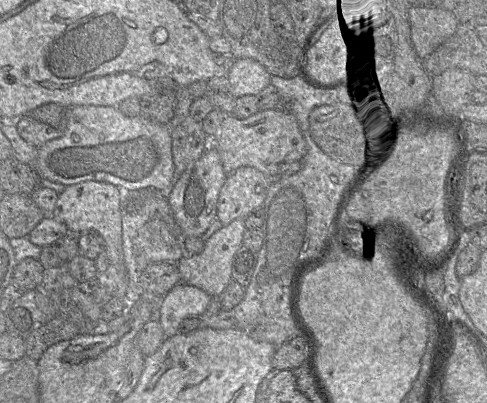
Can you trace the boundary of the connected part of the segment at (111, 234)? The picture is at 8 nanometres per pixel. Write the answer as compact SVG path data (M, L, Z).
M84 181L66 186L59 194L51 217L64 223L73 235L94 231L102 236L109 266L105 272L98 274L97 279L100 286L105 287L111 297L123 299L126 302L129 276L123 251L122 190L113 184L98 181Z

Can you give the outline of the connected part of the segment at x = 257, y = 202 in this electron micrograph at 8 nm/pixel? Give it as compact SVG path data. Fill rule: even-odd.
M242 166L228 174L217 204L217 218L223 225L233 220L245 219L263 207L272 179L251 166Z

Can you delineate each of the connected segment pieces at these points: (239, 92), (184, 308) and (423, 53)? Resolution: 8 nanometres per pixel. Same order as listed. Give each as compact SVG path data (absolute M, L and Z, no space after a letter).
M251 58L234 59L227 72L231 93L240 98L258 95L271 84L272 75L258 61Z
M180 282L159 303L159 322L166 338L180 331L182 321L206 313L212 297L195 286Z
M409 6L408 22L414 50L420 60L430 55L458 28L454 14L442 8Z

